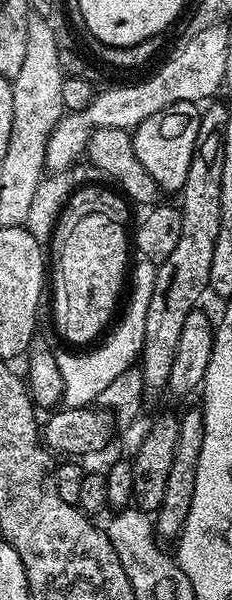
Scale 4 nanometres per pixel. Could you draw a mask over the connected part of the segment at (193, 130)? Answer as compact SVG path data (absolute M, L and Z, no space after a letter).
M182 101L173 103L157 115L149 115L140 125L136 125L131 133L133 151L137 159L141 159L141 167L153 175L160 190L182 190L185 183L185 175L189 175L189 163L193 159L193 151L197 143L197 127L201 109L194 101Z

